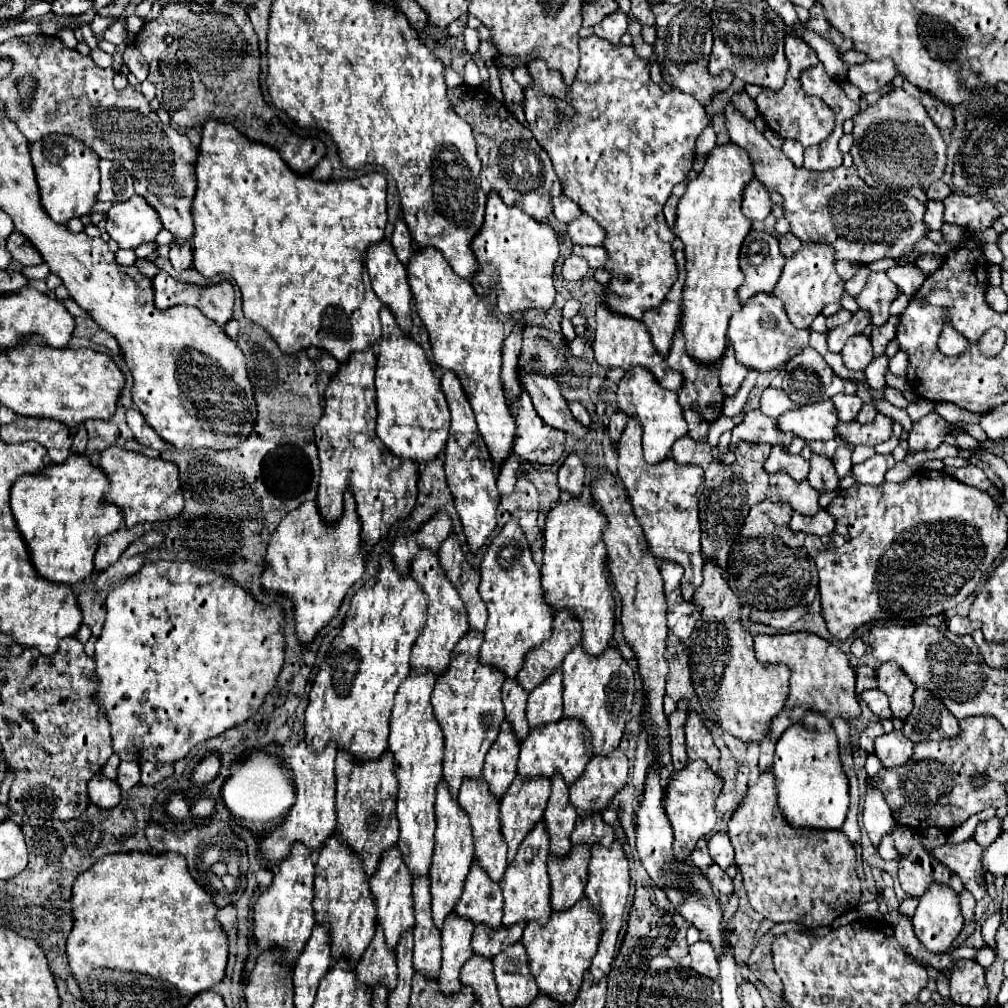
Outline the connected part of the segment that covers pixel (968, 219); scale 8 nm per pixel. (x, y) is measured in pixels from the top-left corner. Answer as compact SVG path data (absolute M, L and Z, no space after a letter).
M958 193L948 195L944 199L944 207L946 207L944 221L962 225L966 229L986 229L1000 215L1000 211L994 207L992 201L974 199Z

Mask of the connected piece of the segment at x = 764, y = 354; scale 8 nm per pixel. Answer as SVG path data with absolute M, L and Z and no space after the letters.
M756 293L750 297L740 311L730 317L728 341L734 345L736 359L752 369L766 371L786 363L790 357L798 355L804 347L808 347L808 329L798 329L786 315L782 301L774 293Z

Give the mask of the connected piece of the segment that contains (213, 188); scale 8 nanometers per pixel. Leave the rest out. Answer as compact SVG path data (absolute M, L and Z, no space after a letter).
M206 121L202 125L202 143L198 149L198 161L196 161L196 195L192 201L192 219L194 219L194 269L200 271L204 277L212 277L218 273L228 273L232 279L236 279L240 293L242 293L242 307L246 319L262 325L274 341L280 345L284 353L296 353L300 349L306 349L310 345L316 345L324 351L328 351L336 361L346 361L346 357L352 351L362 351L368 345L376 343L382 333L380 325L380 307L376 293L370 287L370 279L364 265L364 253L370 243L376 243L384 237L386 227L386 179L382 173L368 173L362 177L356 177L352 181L338 179L338 181L316 181L310 175L300 175L292 171L286 161L280 157L278 151L272 147L252 141L246 135L238 133L232 125L220 123L220 121Z

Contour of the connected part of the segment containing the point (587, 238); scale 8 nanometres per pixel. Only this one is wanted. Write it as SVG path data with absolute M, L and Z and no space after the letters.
M586 213L568 225L568 235L576 245L594 245L594 247L602 247L606 239L606 231Z

